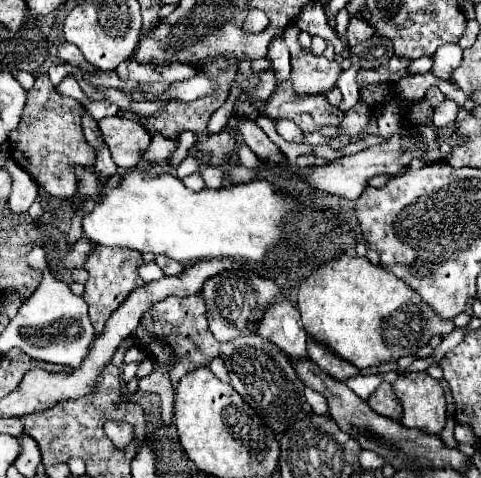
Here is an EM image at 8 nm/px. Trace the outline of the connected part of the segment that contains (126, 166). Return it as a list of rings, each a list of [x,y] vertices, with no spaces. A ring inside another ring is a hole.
[[[114,115],[102,119],[98,127],[120,171],[132,171],[144,159],[152,137],[146,133],[148,129],[142,127],[142,123],[124,115]]]

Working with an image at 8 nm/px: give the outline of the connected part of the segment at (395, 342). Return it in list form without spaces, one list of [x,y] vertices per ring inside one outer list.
[[[352,255],[338,257],[338,261],[326,261],[326,265],[314,269],[312,275],[300,283],[298,311],[308,339],[322,343],[334,355],[350,361],[358,369],[398,361],[404,355],[416,355],[420,347],[428,345],[432,335],[446,335],[454,329],[453,321],[442,321],[426,303],[422,303],[418,293],[396,279],[394,273],[382,269],[380,265],[372,265],[366,257]]]

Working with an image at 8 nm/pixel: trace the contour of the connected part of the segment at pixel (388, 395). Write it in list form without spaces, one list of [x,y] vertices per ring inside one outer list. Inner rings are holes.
[[[386,381],[380,383],[380,387],[366,401],[376,413],[380,413],[384,417],[390,417],[390,419],[400,419],[402,405],[400,405],[400,401],[398,401],[390,383],[386,383]]]

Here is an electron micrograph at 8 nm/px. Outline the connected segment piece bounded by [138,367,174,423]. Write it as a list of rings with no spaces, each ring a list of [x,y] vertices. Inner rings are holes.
[[[158,367],[158,369],[154,369],[148,377],[140,379],[138,387],[140,387],[142,391],[160,395],[164,423],[170,423],[170,419],[172,419],[172,403],[174,403],[174,387],[172,387],[172,383],[170,383],[168,369],[166,369],[166,367]]]

